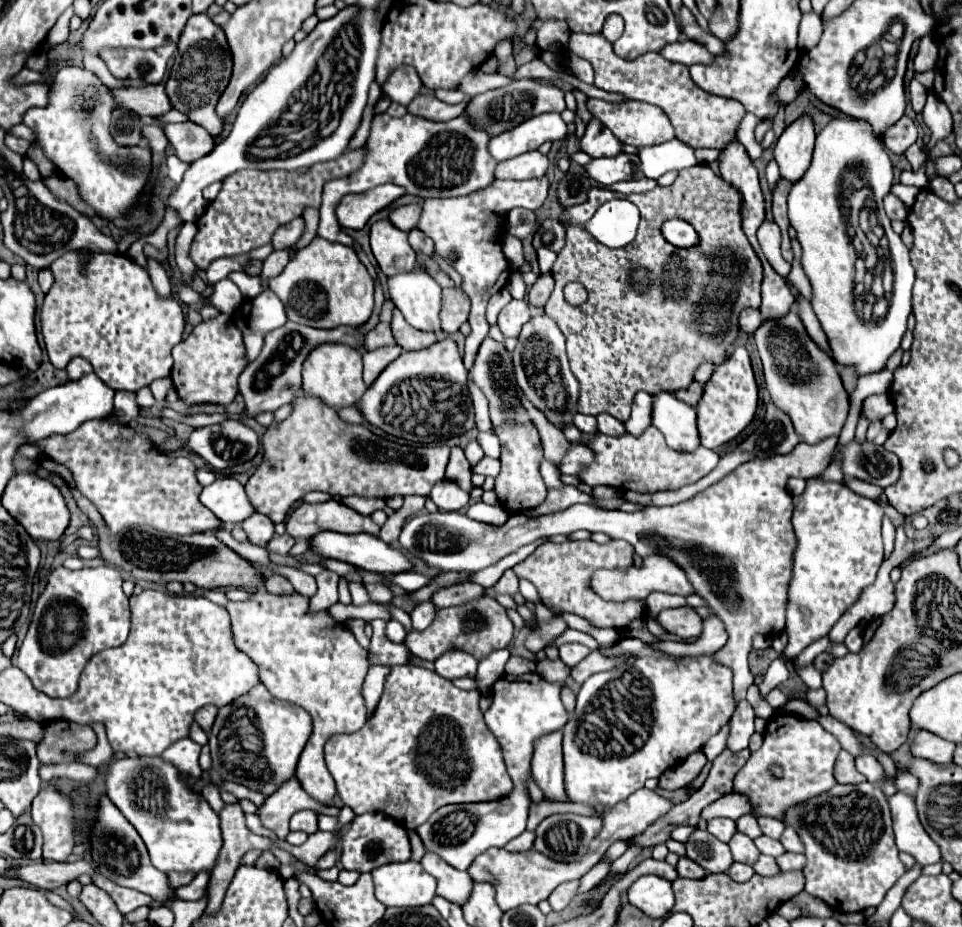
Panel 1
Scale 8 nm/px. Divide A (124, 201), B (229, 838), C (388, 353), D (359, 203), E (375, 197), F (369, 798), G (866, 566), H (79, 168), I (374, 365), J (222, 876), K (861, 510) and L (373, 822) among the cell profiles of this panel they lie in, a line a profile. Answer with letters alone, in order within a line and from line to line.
A H
B J
C I
D E
F
G K
L

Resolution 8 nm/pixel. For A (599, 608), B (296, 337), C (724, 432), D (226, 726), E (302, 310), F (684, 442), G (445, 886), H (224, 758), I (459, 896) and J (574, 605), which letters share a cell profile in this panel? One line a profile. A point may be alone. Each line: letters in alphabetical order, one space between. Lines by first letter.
A J
B
C
D H
E
F
G I

